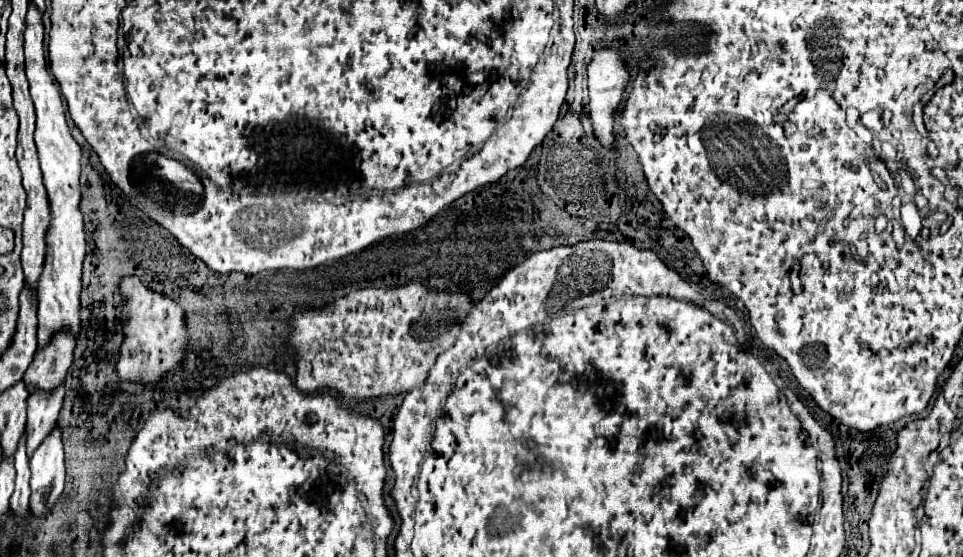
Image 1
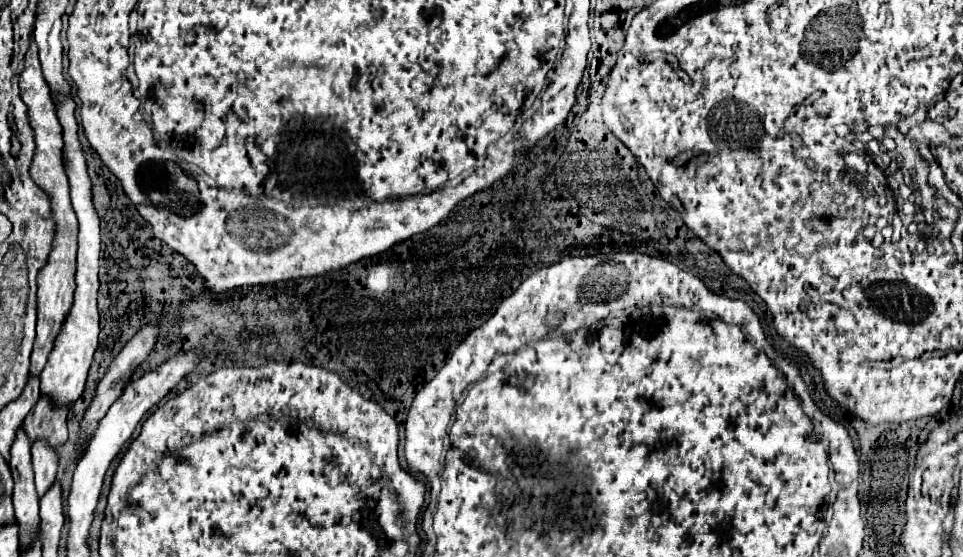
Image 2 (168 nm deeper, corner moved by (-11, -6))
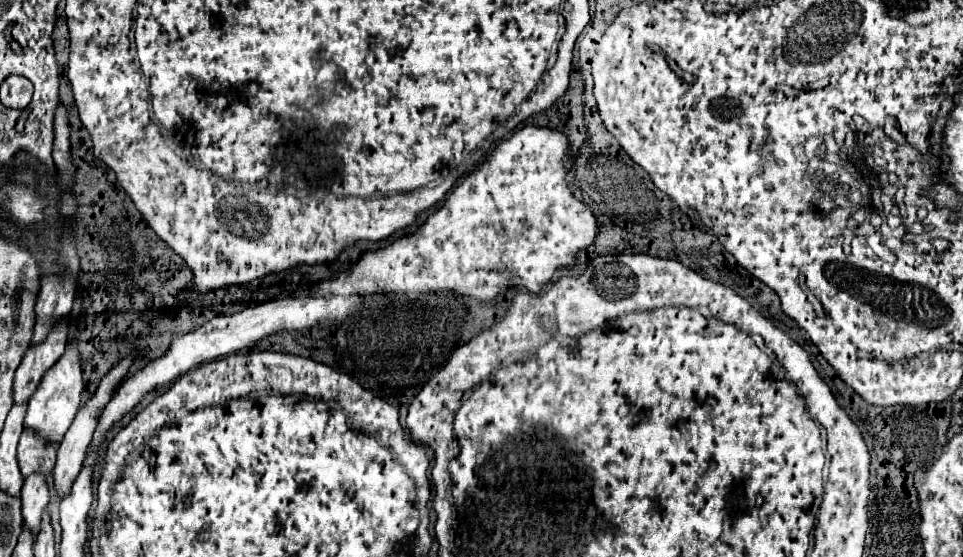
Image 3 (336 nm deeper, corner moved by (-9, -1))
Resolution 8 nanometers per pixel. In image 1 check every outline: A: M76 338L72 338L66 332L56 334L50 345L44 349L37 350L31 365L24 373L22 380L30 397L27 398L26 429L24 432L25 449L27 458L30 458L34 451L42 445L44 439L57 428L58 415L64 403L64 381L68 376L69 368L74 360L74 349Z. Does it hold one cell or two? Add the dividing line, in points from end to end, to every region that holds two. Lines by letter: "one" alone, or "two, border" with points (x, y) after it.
A: two, border (63, 386), (61, 385), (53, 392), (30, 394)

